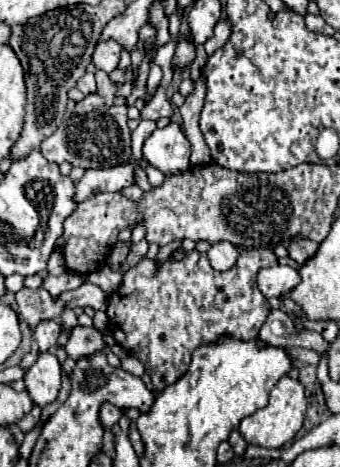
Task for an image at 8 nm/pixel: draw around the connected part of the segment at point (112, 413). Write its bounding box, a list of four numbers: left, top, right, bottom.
[99,402,121,428]

